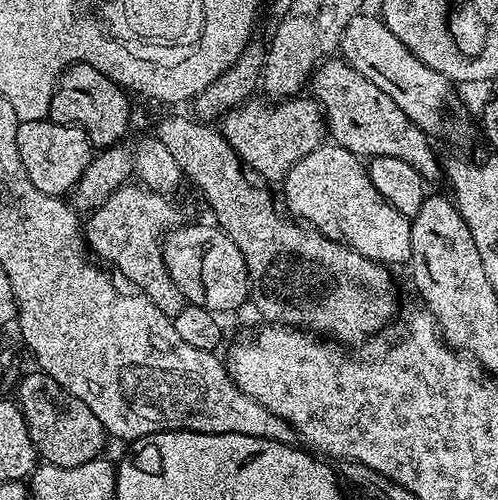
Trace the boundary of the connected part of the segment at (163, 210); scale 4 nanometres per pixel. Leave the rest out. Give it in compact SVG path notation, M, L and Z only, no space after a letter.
M129 183L114 191L106 203L91 210L87 217L82 225L87 248L105 266L120 272L132 284L129 286L149 297L158 311L176 317L186 302L174 279L170 279L170 271L166 271L163 247L166 234L181 220L172 199L139 183Z

